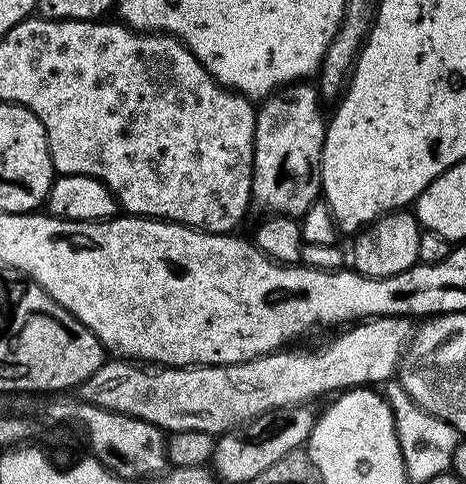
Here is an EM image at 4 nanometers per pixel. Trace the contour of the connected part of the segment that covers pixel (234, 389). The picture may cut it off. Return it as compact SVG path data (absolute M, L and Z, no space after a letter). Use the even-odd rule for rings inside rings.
M369 318L340 333L344 332L321 350L288 348L233 366L149 368L131 360L108 360L78 387L78 396L98 408L146 420L165 432L193 430L219 436L253 418L311 403L311 398L323 394L387 383L401 369L414 322L410 318Z

